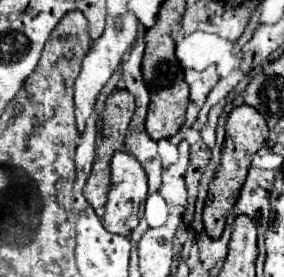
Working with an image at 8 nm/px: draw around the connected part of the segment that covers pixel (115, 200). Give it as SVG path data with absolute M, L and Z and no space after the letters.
M117 151L111 159L111 191L109 191L109 199L107 199L107 207L105 207L105 215L103 215L103 227L109 233L117 233L117 235L129 235L137 223L139 223L139 207L141 203L147 199L147 191L149 191L149 183L147 183L147 173L141 167L141 163L131 157L125 151Z

